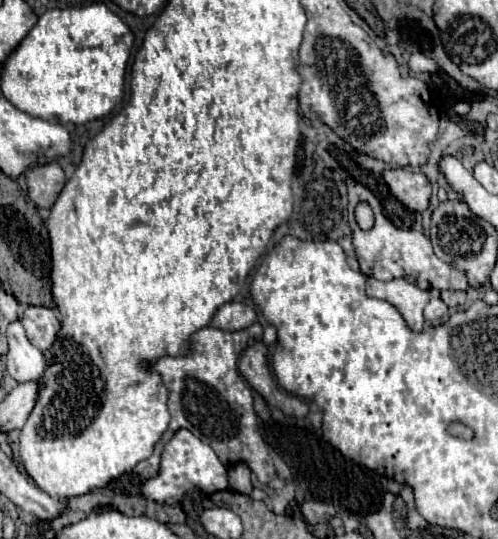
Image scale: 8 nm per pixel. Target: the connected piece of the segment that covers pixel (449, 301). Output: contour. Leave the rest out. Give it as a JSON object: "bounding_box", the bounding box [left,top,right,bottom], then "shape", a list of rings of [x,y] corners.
{"bounding_box":[441,291,467,311],"shape":[[[441,291],[441,299],[451,311],[455,311],[455,309],[463,307],[467,295],[465,295],[465,291]]]}

